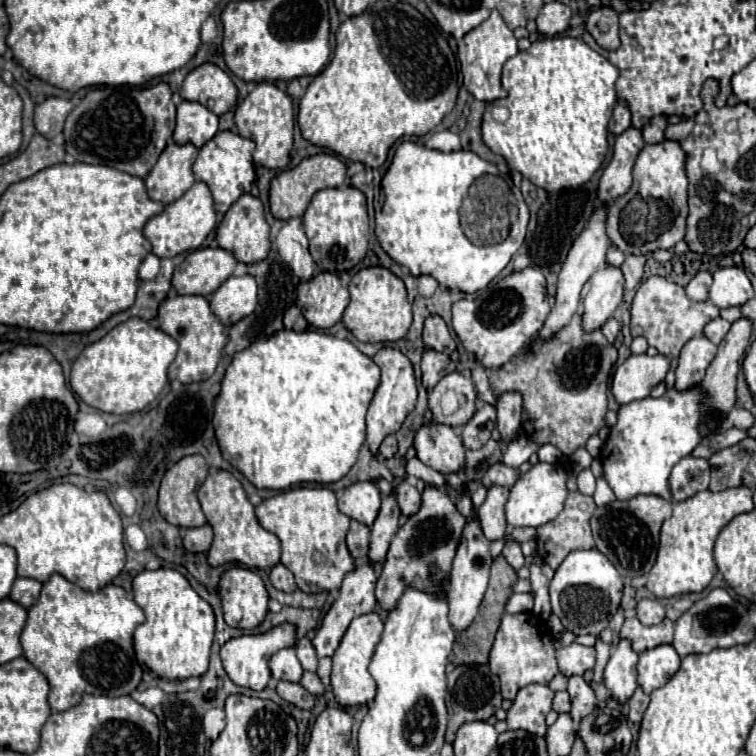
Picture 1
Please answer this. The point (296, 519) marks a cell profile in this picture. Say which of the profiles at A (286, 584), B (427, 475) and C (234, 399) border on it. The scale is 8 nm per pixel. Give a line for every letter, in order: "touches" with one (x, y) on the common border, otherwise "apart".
A: touches (291, 573)
B: apart
C: touches (289, 488)

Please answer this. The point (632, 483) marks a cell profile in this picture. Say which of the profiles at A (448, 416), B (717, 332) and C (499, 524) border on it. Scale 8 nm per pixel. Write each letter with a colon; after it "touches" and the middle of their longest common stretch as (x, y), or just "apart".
A: apart
B: touches (725, 335)
C: apart

